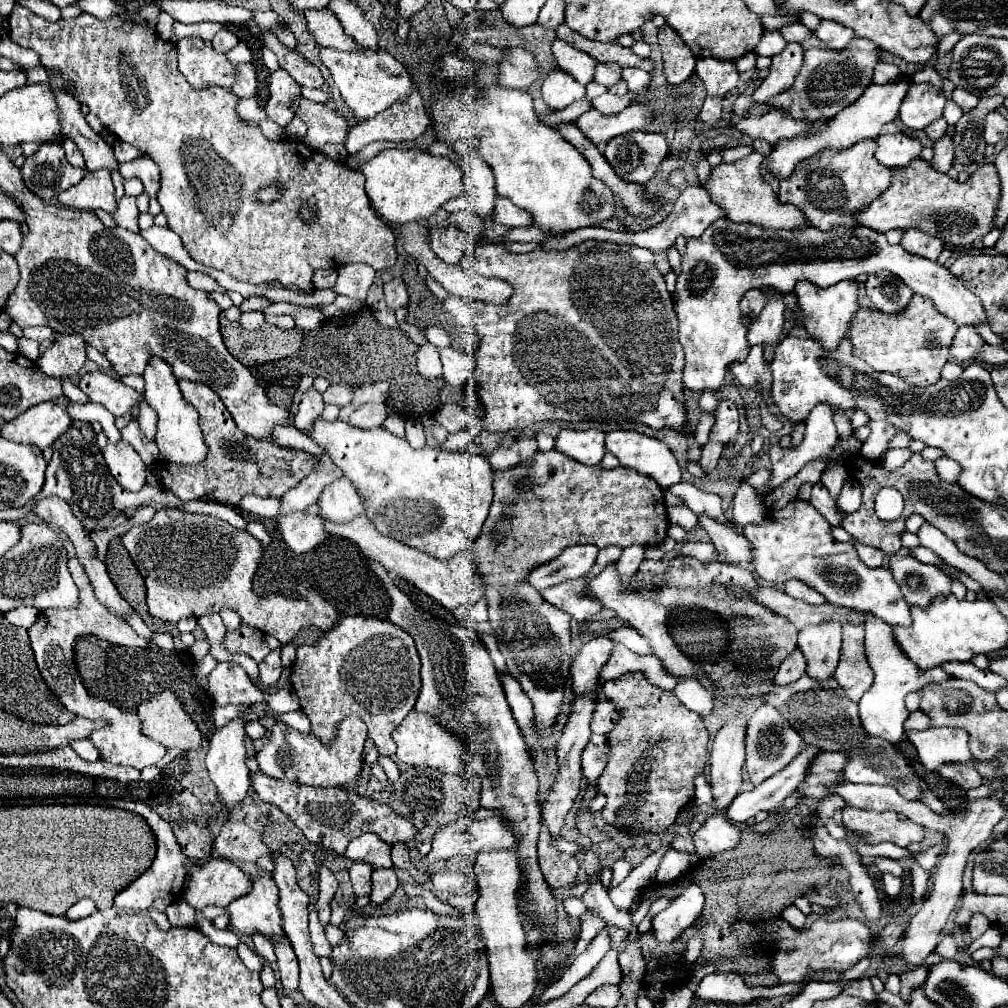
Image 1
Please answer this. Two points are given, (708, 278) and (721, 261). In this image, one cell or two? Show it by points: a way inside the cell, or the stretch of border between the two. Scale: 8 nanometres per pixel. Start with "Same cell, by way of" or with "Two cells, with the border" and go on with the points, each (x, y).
Same cell, by way of (712, 269)

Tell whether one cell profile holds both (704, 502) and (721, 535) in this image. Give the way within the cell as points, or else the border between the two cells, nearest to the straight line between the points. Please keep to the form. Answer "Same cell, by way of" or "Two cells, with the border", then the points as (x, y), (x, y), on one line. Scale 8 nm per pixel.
Two cells, with the border (697, 515), (707, 514), (710, 518), (715, 518), (717, 521), (725, 524), (728, 528), (738, 531)

